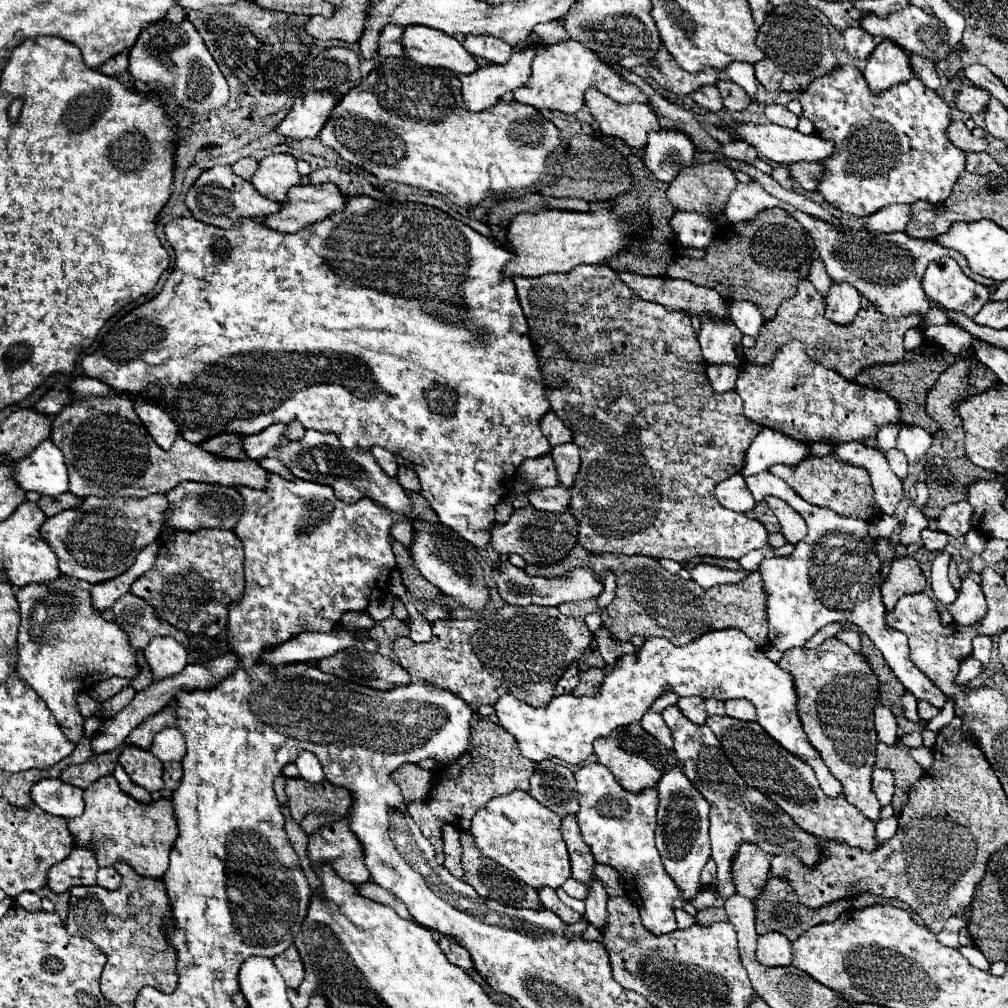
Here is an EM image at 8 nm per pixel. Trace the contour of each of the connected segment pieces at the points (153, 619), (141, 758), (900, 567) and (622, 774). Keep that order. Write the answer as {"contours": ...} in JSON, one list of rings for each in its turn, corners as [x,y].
{"contours":[[[[132,592],[124,594],[122,598],[118,598],[112,606],[114,616],[116,616],[116,624],[128,634],[130,646],[138,652],[144,650],[148,646],[148,642],[156,636],[172,636],[176,638],[188,652],[190,648],[190,638],[180,630],[176,630],[170,624],[164,624],[158,616],[156,610],[142,598],[134,596]]],[[[126,744],[118,762],[124,766],[134,784],[146,788],[148,792],[162,790],[162,762],[150,750]]],[[[896,558],[890,566],[890,574],[882,584],[882,600],[890,610],[904,594],[922,592],[926,586],[926,578],[914,558]]],[[[638,722],[616,728],[610,736],[598,738],[594,742],[594,754],[600,764],[604,764],[618,780],[618,784],[628,792],[640,792],[644,788],[652,788],[662,776],[662,768],[668,764],[668,750],[654,740]]]]}

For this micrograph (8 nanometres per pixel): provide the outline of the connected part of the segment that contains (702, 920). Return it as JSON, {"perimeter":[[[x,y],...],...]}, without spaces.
{"perimeter":[[[702,908],[696,914],[696,922],[702,924],[702,926],[722,922],[722,920],[726,920],[726,910],[724,908]]]}

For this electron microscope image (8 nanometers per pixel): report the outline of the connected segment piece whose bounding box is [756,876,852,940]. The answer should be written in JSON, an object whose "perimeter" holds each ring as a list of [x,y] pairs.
{"perimeter":[[[770,878],[770,884],[766,886],[766,900],[762,900],[762,904],[758,906],[758,914],[756,914],[756,932],[758,934],[766,934],[766,932],[782,932],[788,940],[796,940],[800,934],[804,934],[810,926],[822,924],[822,922],[832,922],[836,920],[842,912],[852,908],[852,900],[836,900],[830,904],[824,904],[822,908],[806,908],[804,904],[800,904],[798,896],[794,894],[794,888],[790,884],[790,880],[786,878]]]}

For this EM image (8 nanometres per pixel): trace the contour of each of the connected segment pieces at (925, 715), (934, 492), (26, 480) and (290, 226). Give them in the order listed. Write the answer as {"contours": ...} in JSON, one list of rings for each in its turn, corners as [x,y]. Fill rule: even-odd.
{"contours":[[[[918,702],[918,714],[920,714],[920,718],[922,718],[924,722],[932,720],[938,712],[940,712],[940,710],[938,710],[936,706],[932,706],[930,702]]],[[[930,458],[926,462],[926,484],[930,488],[930,500],[924,506],[926,518],[938,518],[940,510],[952,502],[962,502],[966,498],[966,488],[970,482],[980,478],[998,478],[990,470],[982,470],[968,458]]],[[[46,440],[14,464],[14,476],[24,490],[34,490],[44,496],[60,496],[68,490],[68,470],[60,448]]],[[[336,184],[294,186],[282,212],[268,216],[264,224],[278,232],[298,232],[310,224],[322,222],[336,212],[342,212],[350,196],[342,194]]]]}

